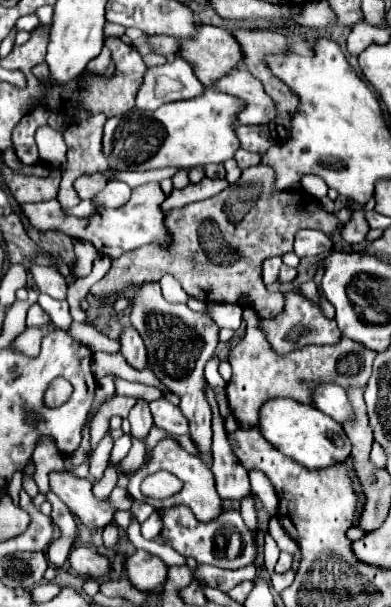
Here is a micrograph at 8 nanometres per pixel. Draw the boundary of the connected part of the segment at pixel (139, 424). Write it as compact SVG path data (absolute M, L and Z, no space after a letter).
M138 399L136 405L132 407L130 415L128 415L128 421L132 425L132 435L138 437L138 439L144 439L148 429L152 427L152 413L150 413L150 407L148 407L148 401L144 399Z

